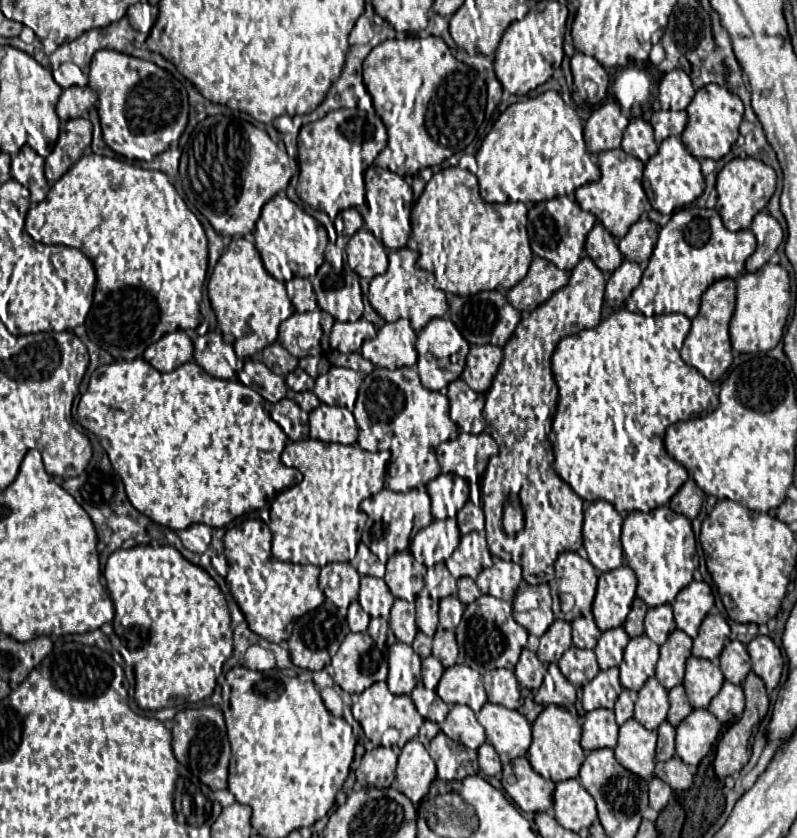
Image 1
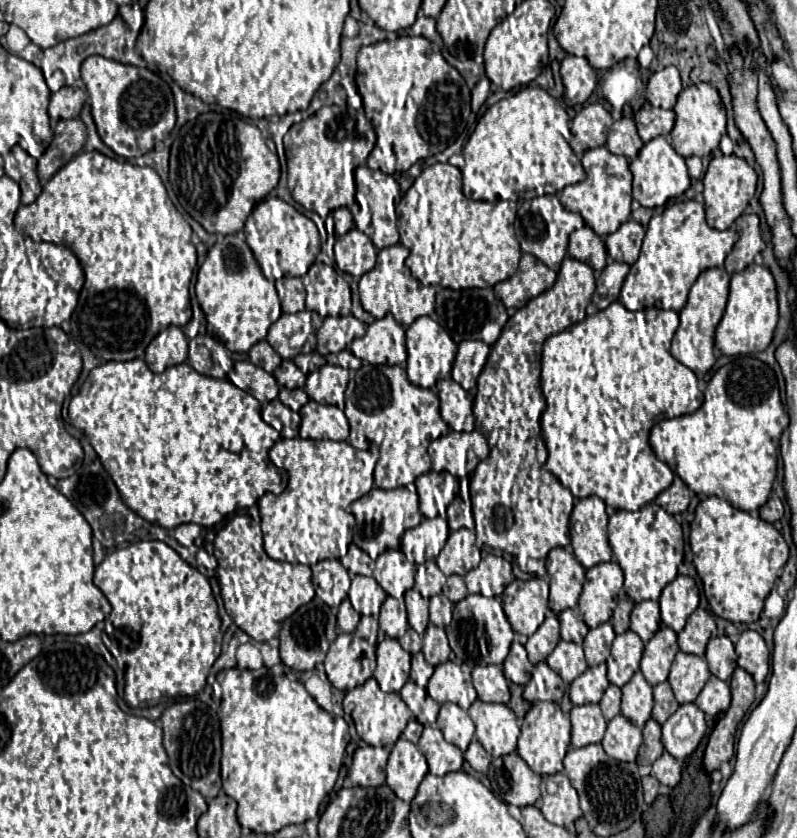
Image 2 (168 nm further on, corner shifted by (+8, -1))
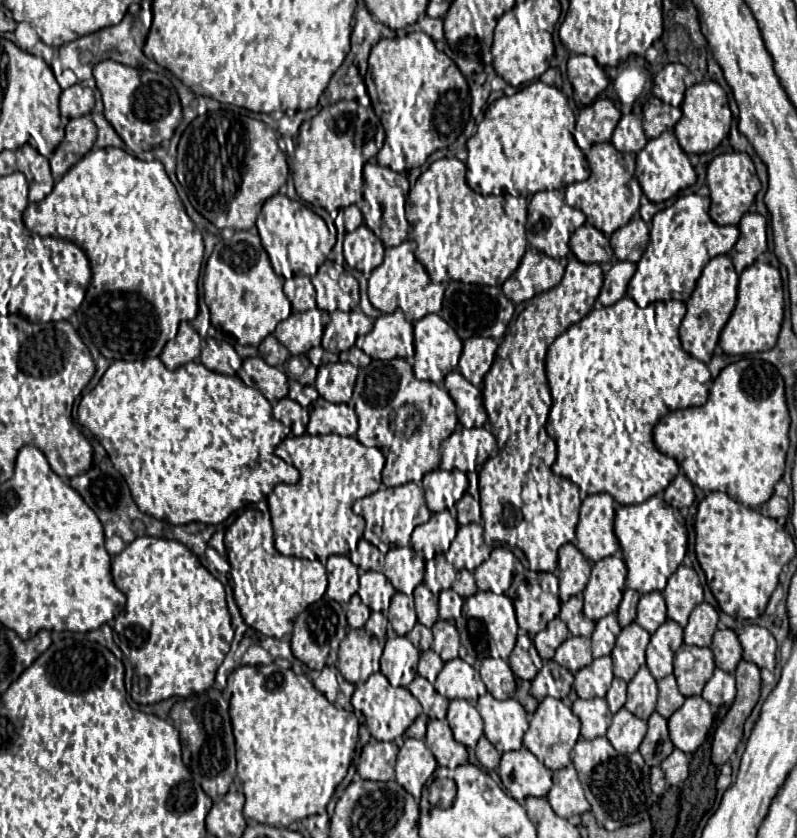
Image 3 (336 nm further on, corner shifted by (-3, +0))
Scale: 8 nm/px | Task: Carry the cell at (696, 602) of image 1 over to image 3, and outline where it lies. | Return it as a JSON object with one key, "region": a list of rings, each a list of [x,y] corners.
{"region":[[[681,566],[667,582],[663,590],[667,602],[667,616],[681,626],[687,626],[689,614],[695,606],[703,602],[703,586],[693,568]]]}

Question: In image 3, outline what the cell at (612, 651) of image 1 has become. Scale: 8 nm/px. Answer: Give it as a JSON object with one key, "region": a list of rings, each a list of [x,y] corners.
{"region":[[[609,614],[607,618],[601,618],[595,626],[595,632],[591,636],[593,640],[593,656],[595,658],[601,658],[601,656],[609,656],[613,646],[615,646],[615,640],[621,632],[621,626],[617,622],[617,616],[615,614]]]}

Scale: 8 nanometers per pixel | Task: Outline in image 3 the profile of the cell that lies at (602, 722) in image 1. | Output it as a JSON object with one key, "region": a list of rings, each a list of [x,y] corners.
{"region":[[[579,698],[573,702],[573,714],[581,720],[581,736],[585,740],[605,736],[613,720],[613,714],[609,712],[605,698],[591,698],[591,700]]]}

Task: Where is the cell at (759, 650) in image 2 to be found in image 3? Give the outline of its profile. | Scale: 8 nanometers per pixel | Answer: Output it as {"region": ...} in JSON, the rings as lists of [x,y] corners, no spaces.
{"region":[[[745,626],[739,640],[741,640],[741,646],[743,646],[743,660],[753,662],[759,668],[765,668],[769,672],[775,670],[777,642],[767,628]]]}

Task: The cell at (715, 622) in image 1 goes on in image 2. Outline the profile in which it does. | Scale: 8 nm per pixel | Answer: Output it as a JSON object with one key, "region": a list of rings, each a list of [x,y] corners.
{"region":[[[698,607],[686,621],[684,629],[678,633],[678,647],[684,653],[702,657],[708,645],[708,639],[716,633],[716,623],[708,611]]]}

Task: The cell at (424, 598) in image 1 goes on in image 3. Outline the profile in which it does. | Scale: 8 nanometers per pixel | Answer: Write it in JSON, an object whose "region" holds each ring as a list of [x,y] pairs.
{"region":[[[419,584],[415,588],[415,608],[417,608],[417,620],[431,628],[437,620],[439,620],[439,614],[437,614],[437,596],[431,594],[431,590],[425,586],[425,584]]]}

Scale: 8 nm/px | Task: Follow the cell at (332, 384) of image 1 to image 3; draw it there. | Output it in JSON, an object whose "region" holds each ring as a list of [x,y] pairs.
{"region":[[[349,362],[318,367],[315,388],[329,402],[349,402],[357,378],[357,368]]]}

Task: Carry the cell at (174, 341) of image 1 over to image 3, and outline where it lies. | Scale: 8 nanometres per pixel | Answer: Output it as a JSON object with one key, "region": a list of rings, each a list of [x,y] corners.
{"region":[[[181,322],[177,336],[165,344],[159,358],[169,370],[175,370],[191,360],[197,360],[199,352],[201,352],[199,334],[189,326],[189,322]]]}

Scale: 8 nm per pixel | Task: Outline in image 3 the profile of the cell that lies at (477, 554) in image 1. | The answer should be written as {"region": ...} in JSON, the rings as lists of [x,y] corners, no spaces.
{"region":[[[467,524],[457,530],[455,542],[451,542],[451,550],[445,554],[445,558],[455,566],[455,570],[473,572],[490,554],[491,548],[483,542],[483,526]]]}

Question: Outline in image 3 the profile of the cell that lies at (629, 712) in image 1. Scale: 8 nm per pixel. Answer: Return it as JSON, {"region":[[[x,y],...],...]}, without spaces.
{"region":[[[615,678],[607,696],[605,696],[607,704],[609,704],[609,710],[615,714],[619,712],[623,706],[625,706],[625,700],[627,700],[627,682],[623,682],[621,678]]]}

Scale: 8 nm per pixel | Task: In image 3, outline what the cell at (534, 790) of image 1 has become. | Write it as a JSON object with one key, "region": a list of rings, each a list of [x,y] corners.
{"region":[[[527,748],[503,754],[497,774],[505,790],[515,800],[523,800],[529,796],[547,796],[553,786],[553,772],[545,768]]]}

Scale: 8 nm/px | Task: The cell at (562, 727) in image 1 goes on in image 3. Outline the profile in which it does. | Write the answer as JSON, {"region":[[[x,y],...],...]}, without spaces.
{"region":[[[545,698],[535,714],[531,716],[529,730],[523,736],[523,744],[527,750],[531,750],[539,762],[543,762],[549,770],[559,770],[571,764],[571,750],[579,738],[579,718],[573,714],[571,707],[557,698]]]}

